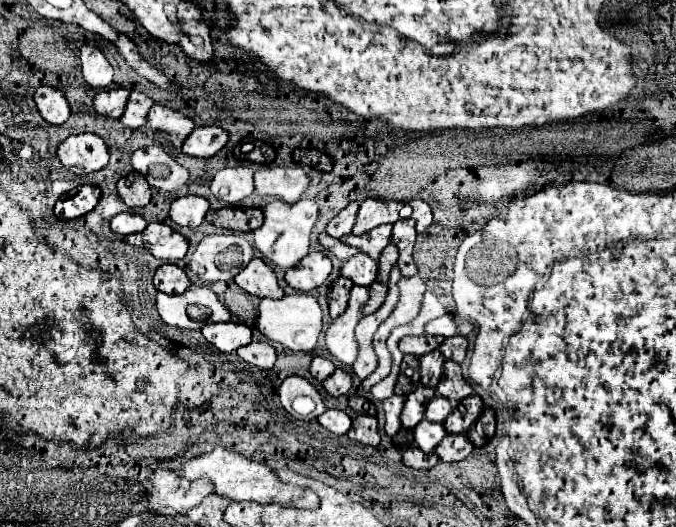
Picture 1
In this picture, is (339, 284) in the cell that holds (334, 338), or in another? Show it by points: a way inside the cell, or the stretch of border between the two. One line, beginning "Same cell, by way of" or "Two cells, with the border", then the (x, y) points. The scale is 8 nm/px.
Two cells, with the border (333, 318), (339, 317), (339, 315), (342, 315), (347, 310), (350, 299), (350, 292), (354, 284)

